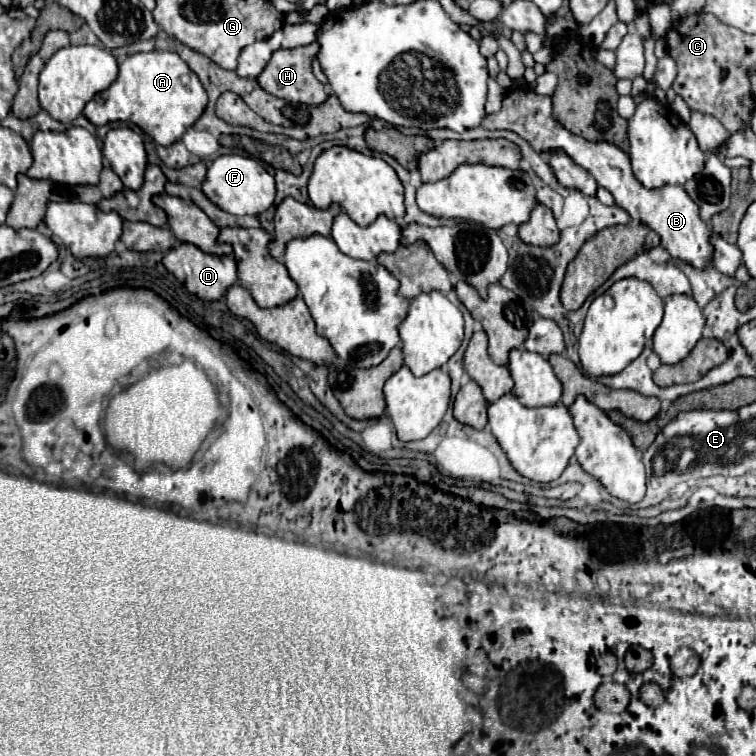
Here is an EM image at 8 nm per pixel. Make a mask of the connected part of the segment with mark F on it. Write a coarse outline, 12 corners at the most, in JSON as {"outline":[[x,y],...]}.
{"outline":[[221,155],[201,191],[231,215],[273,205],[275,179],[257,159]]}

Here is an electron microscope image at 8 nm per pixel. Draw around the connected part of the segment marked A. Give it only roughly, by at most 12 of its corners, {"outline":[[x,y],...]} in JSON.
{"outline":[[171,51],[129,55],[83,109],[171,145],[207,91]]}

